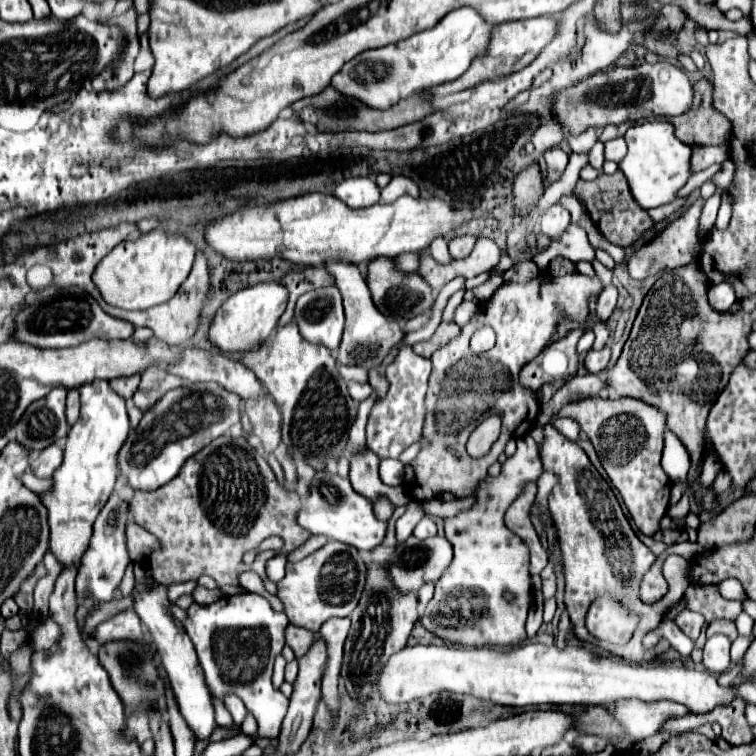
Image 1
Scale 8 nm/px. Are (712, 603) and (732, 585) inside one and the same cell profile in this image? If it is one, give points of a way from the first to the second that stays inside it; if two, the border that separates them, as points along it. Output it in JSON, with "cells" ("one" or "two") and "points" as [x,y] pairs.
{"cells":"two","points":[[717,585],[719,595],[722,595],[724,598],[727,598],[728,600],[741,601]]}

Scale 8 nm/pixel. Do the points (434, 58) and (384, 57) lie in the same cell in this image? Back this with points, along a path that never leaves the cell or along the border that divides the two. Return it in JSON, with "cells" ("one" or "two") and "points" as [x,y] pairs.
{"cells":"one","points":[[412,55]]}

